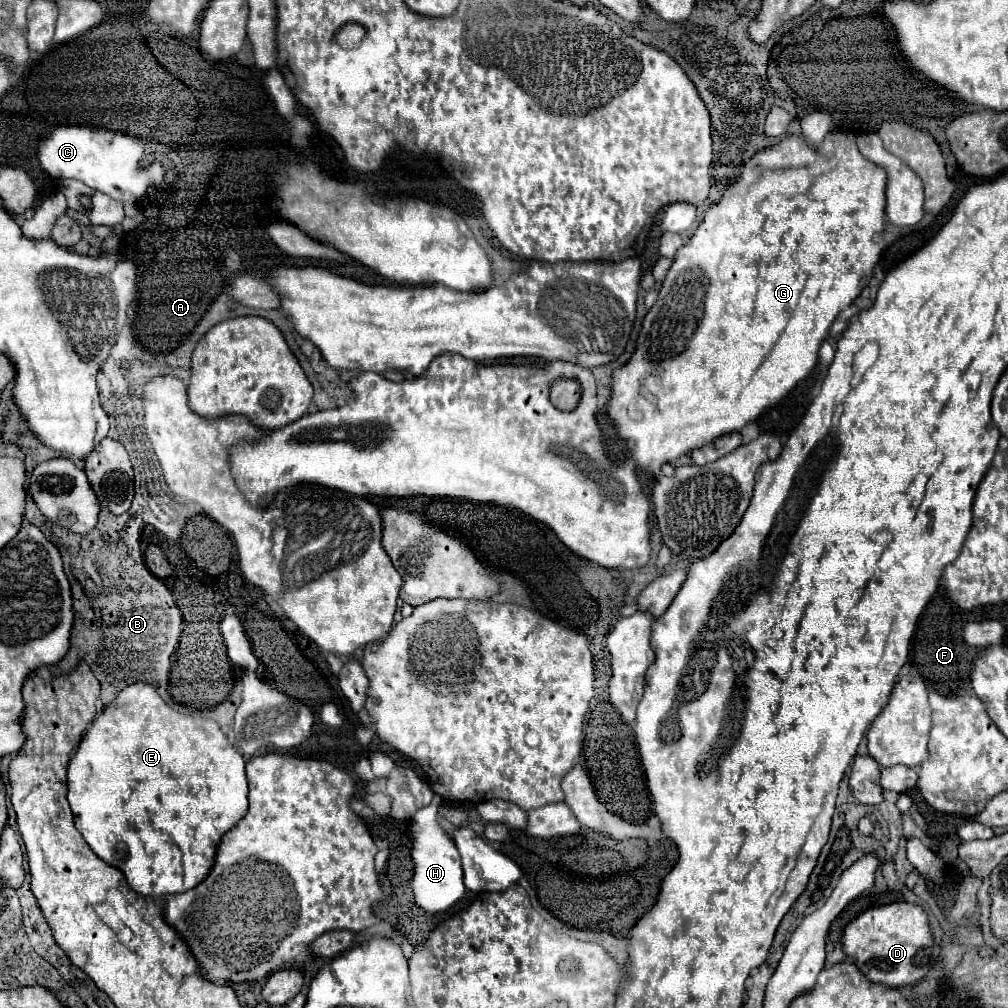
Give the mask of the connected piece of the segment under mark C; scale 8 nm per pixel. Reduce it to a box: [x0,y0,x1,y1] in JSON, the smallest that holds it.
[36,126,154,202]

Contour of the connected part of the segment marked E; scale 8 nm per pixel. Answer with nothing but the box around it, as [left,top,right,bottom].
[68,684,248,896]

